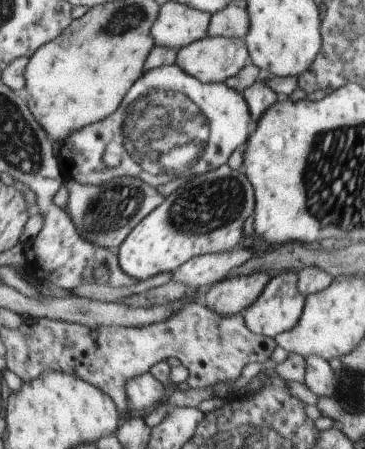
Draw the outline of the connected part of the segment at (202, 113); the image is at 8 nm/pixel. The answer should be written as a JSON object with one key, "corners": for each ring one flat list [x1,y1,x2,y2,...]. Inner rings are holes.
{"corners":[[177,64,155,67,144,71,115,113,96,124,77,129,61,142,57,156,60,160,59,169,64,182,75,180,81,185,98,187,111,184,117,177,142,178,155,187,167,185,178,177,193,178,226,164,233,151,247,141,251,112,243,93,224,82,201,82,185,73],[114,135,119,136,125,149,119,168,102,165,102,150,106,147,104,141,113,139]]}

